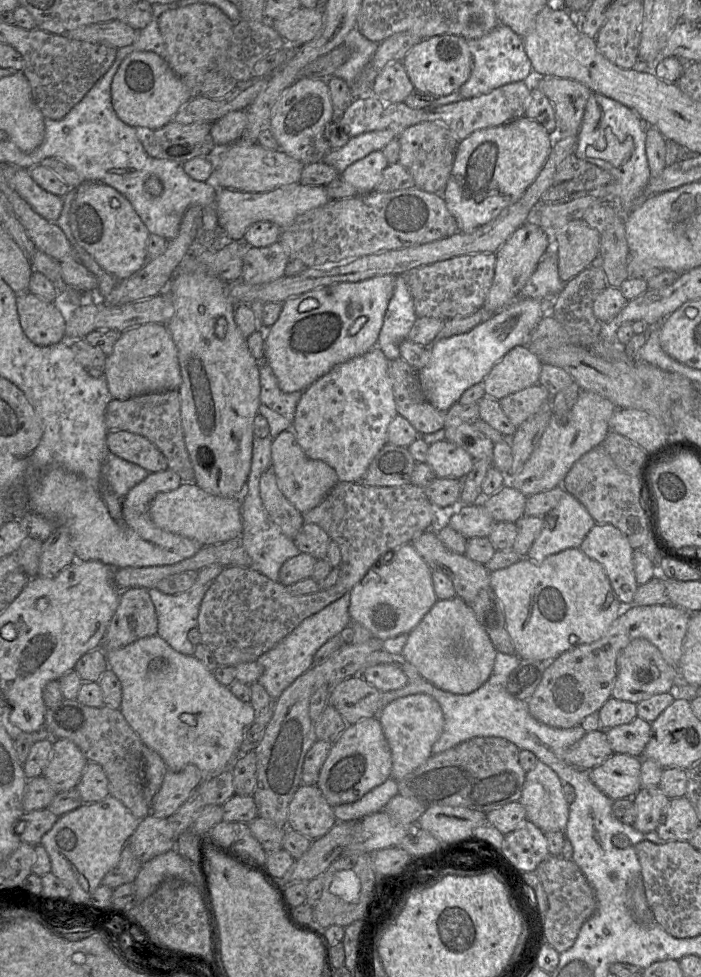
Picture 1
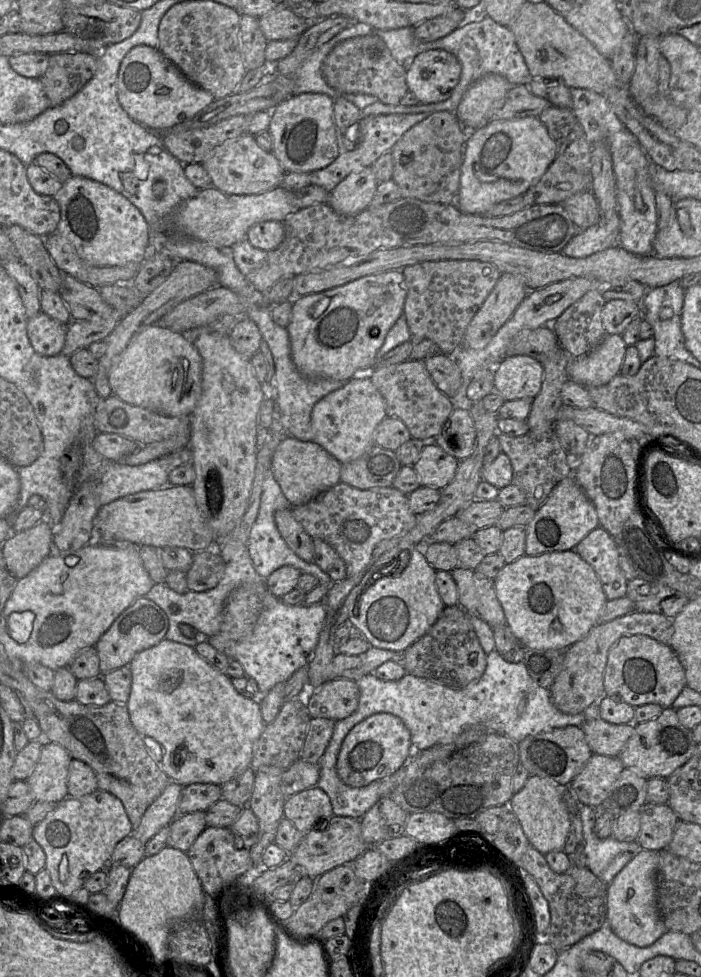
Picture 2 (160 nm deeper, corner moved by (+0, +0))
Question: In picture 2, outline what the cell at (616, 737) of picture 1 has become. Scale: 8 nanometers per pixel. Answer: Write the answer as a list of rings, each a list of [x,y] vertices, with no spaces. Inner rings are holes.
[[[602,718],[585,720],[581,726],[593,754],[619,757],[637,723],[613,724]]]

